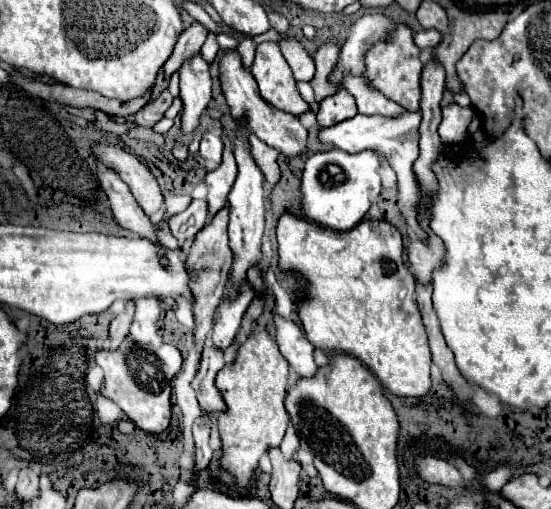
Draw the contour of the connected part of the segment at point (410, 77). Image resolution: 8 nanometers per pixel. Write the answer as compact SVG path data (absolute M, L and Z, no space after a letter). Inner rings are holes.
M406 25L396 27L394 37L390 43L378 41L366 55L366 73L364 77L370 79L370 83L380 89L386 97L390 97L392 101L396 101L398 105L402 105L406 111L418 111L418 103L420 103L420 71L422 71L422 63L418 59L420 49L414 45L412 41L412 29Z

